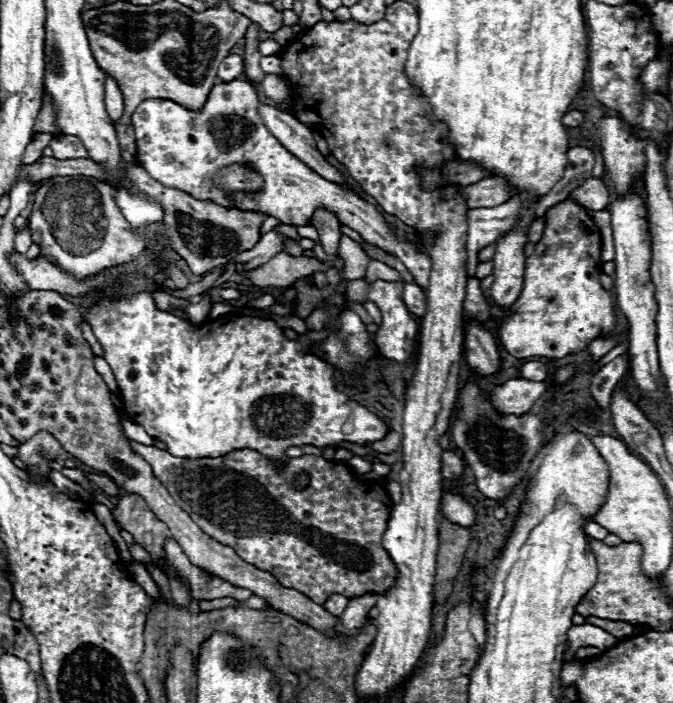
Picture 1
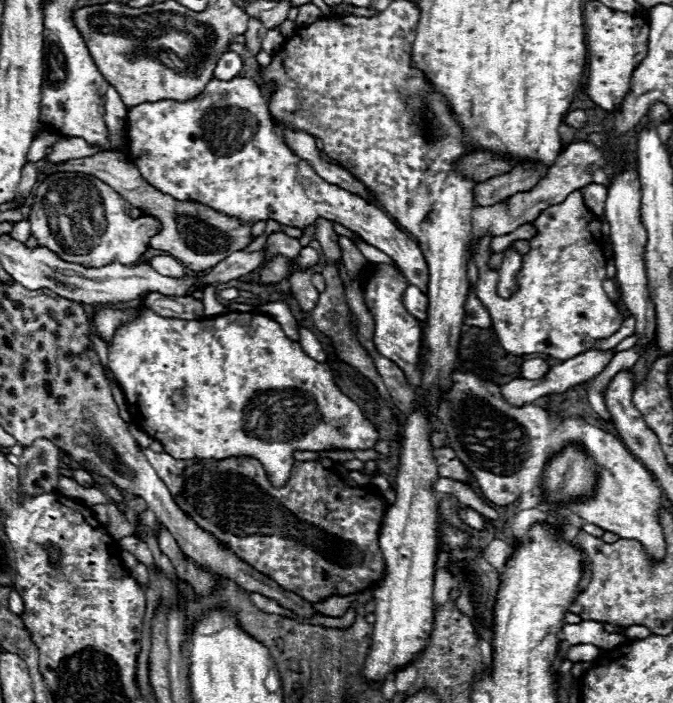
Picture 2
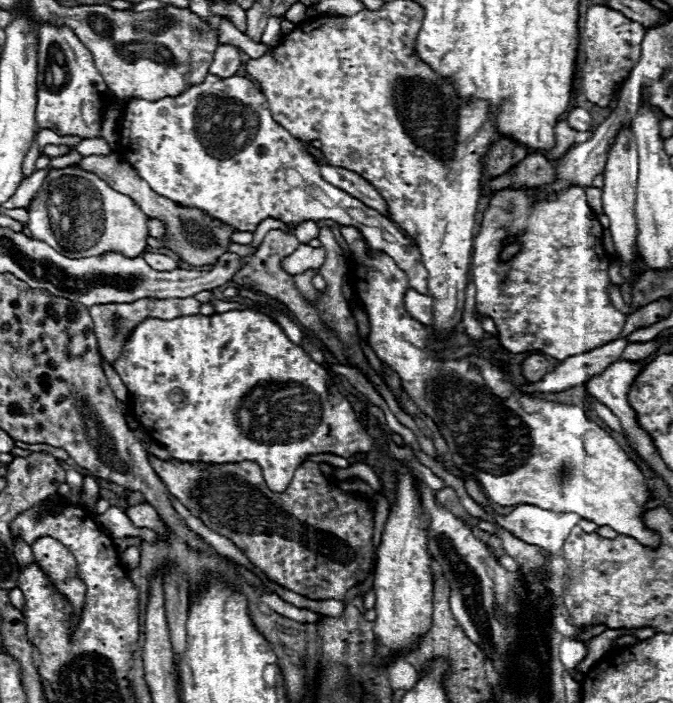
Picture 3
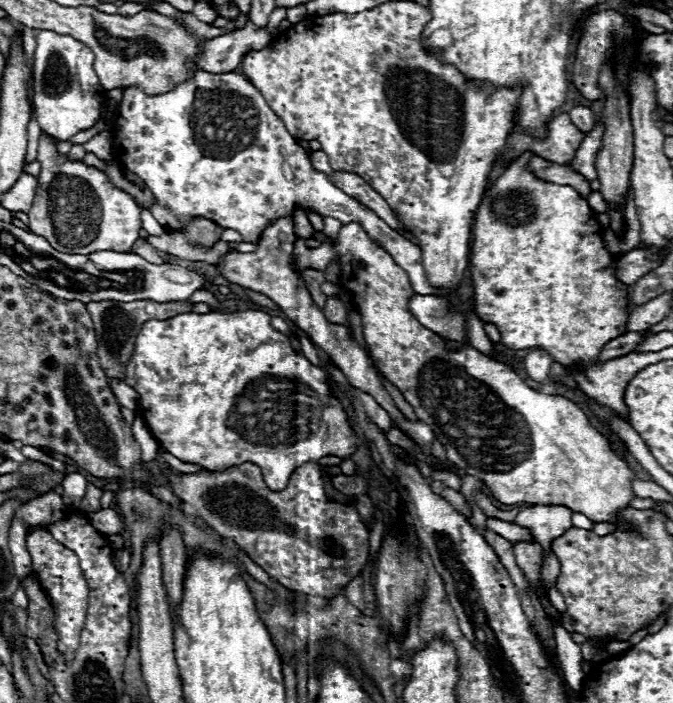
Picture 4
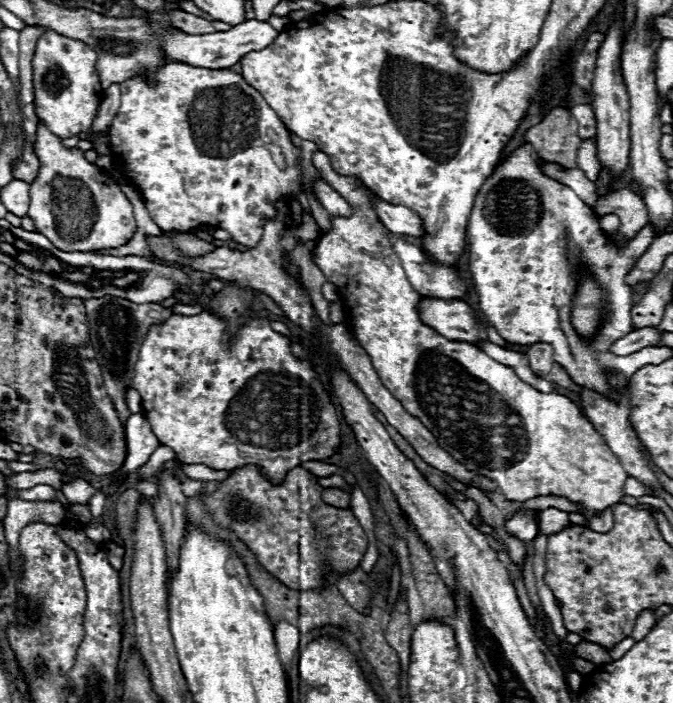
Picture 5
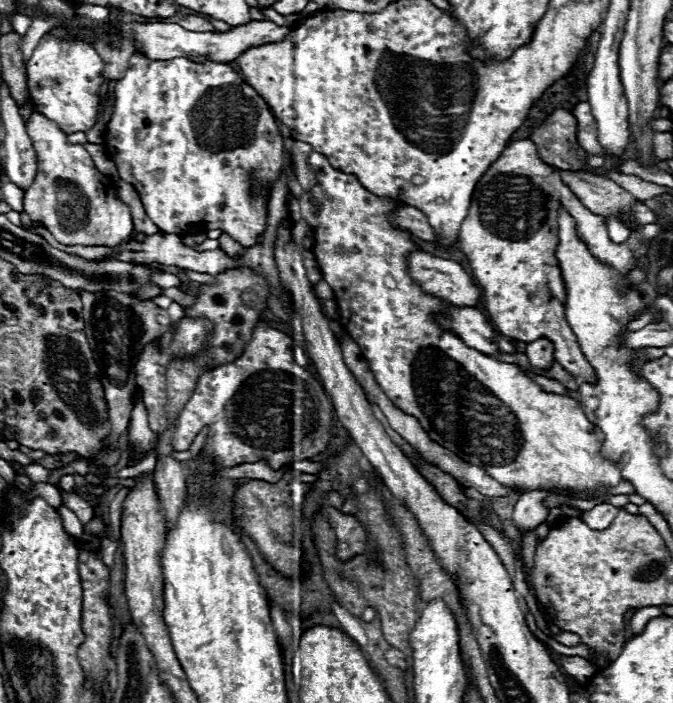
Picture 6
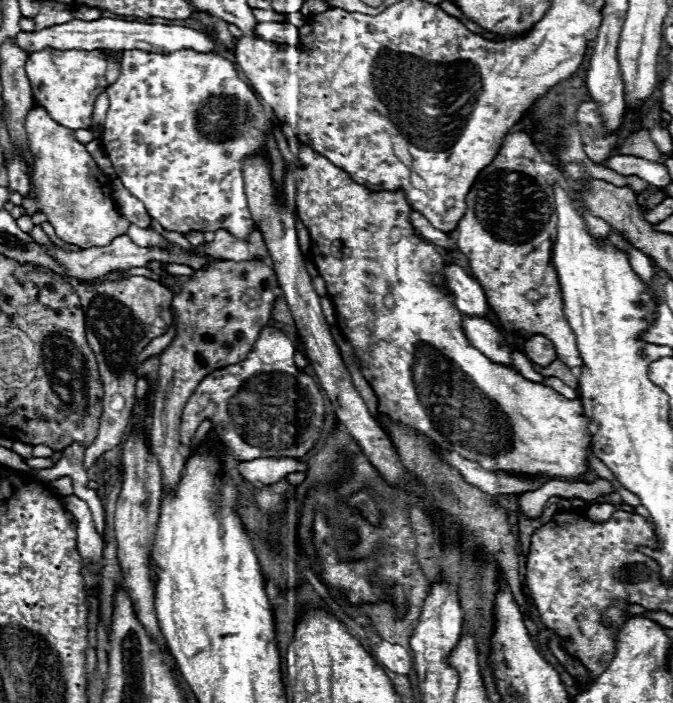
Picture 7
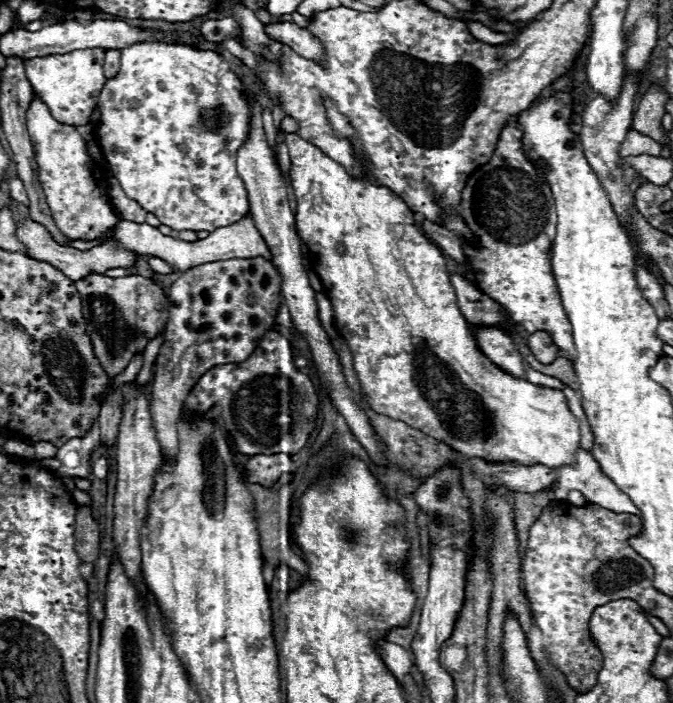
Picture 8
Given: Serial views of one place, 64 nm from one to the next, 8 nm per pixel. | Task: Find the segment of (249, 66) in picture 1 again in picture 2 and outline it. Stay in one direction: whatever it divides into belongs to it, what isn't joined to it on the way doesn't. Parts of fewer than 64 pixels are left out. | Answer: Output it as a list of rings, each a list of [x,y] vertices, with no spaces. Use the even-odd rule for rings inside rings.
[[[250,18],[248,20],[248,30],[244,32],[246,36],[246,46],[250,50],[250,54],[256,54],[260,50],[260,44],[262,44],[262,38],[266,36],[266,28],[260,20],[256,18]]]

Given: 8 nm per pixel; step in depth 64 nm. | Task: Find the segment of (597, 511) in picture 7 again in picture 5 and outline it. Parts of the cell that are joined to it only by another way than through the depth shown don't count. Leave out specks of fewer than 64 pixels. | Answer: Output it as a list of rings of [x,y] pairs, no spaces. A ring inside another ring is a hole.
[[[606,508],[606,510],[598,512],[598,514],[590,514],[586,518],[588,518],[588,528],[594,530],[594,532],[608,532],[614,526],[612,508]]]

